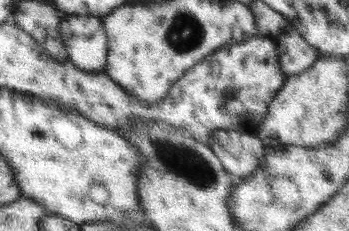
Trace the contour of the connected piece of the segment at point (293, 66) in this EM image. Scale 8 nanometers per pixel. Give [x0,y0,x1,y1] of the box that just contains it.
[272,21,321,78]

